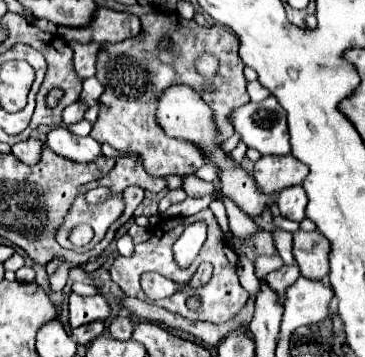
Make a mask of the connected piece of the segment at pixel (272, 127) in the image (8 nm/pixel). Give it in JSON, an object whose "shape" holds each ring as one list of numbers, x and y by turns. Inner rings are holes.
{"shape":[[271,95,263,103,247,103,231,115,235,131,247,147,255,147,261,155,289,155,287,115,279,101]]}

